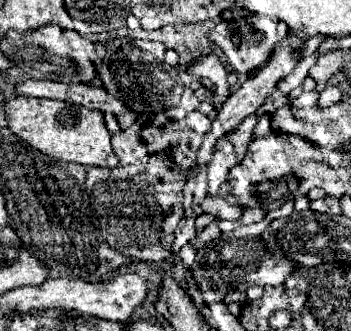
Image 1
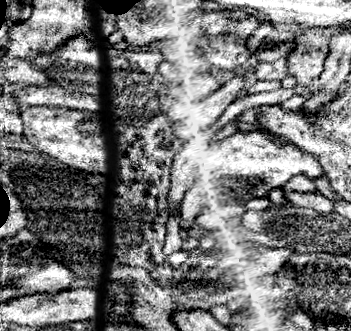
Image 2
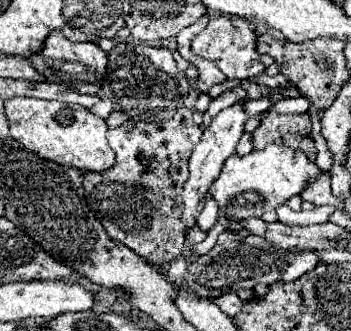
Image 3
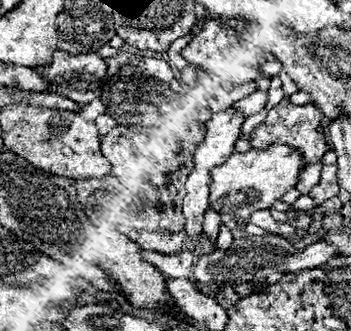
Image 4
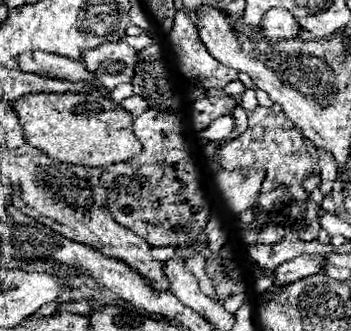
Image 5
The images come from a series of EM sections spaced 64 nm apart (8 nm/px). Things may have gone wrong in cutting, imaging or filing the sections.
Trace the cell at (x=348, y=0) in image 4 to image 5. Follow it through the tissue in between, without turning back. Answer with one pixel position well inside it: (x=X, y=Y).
(x=336, y=18)

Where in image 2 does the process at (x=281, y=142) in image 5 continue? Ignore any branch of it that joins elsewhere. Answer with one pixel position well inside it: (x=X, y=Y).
(x=247, y=119)

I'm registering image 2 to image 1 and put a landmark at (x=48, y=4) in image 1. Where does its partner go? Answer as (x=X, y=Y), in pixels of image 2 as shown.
(x=72, y=13)

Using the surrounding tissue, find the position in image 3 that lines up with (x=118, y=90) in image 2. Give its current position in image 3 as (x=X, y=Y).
(x=137, y=82)

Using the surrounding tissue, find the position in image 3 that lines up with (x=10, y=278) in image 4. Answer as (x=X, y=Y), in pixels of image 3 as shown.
(x=14, y=272)

